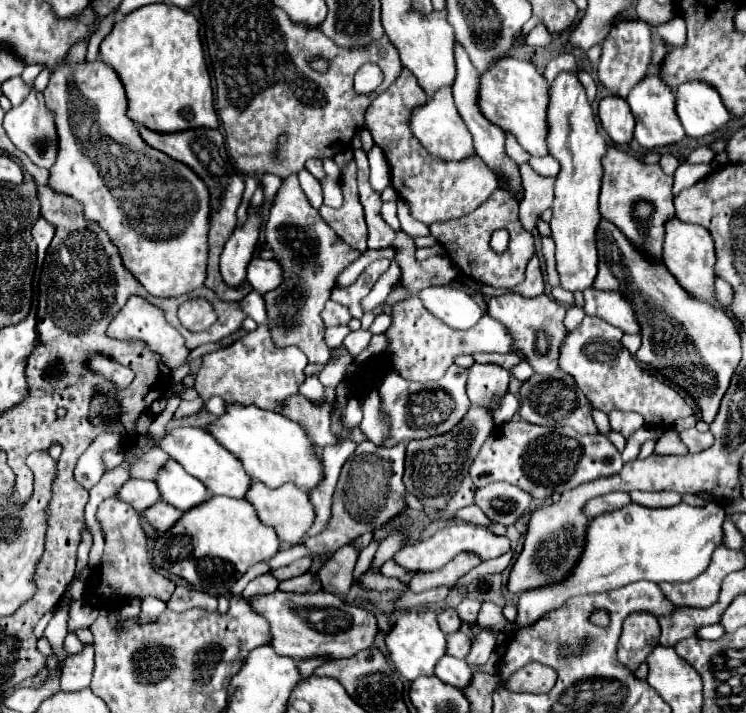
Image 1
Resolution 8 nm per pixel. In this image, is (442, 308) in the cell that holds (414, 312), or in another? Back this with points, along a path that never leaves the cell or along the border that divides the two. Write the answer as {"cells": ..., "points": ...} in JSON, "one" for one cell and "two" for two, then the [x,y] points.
{"cells":"two","points":[[418,295],[423,306],[433,316],[436,316],[447,326],[455,330],[465,331],[472,328],[484,315]]}

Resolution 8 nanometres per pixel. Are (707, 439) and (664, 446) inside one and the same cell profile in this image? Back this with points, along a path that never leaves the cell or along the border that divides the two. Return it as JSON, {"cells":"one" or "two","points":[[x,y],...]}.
{"cells":"two","points":[[679,434],[679,437],[681,438],[682,442],[689,449],[689,453]]}

